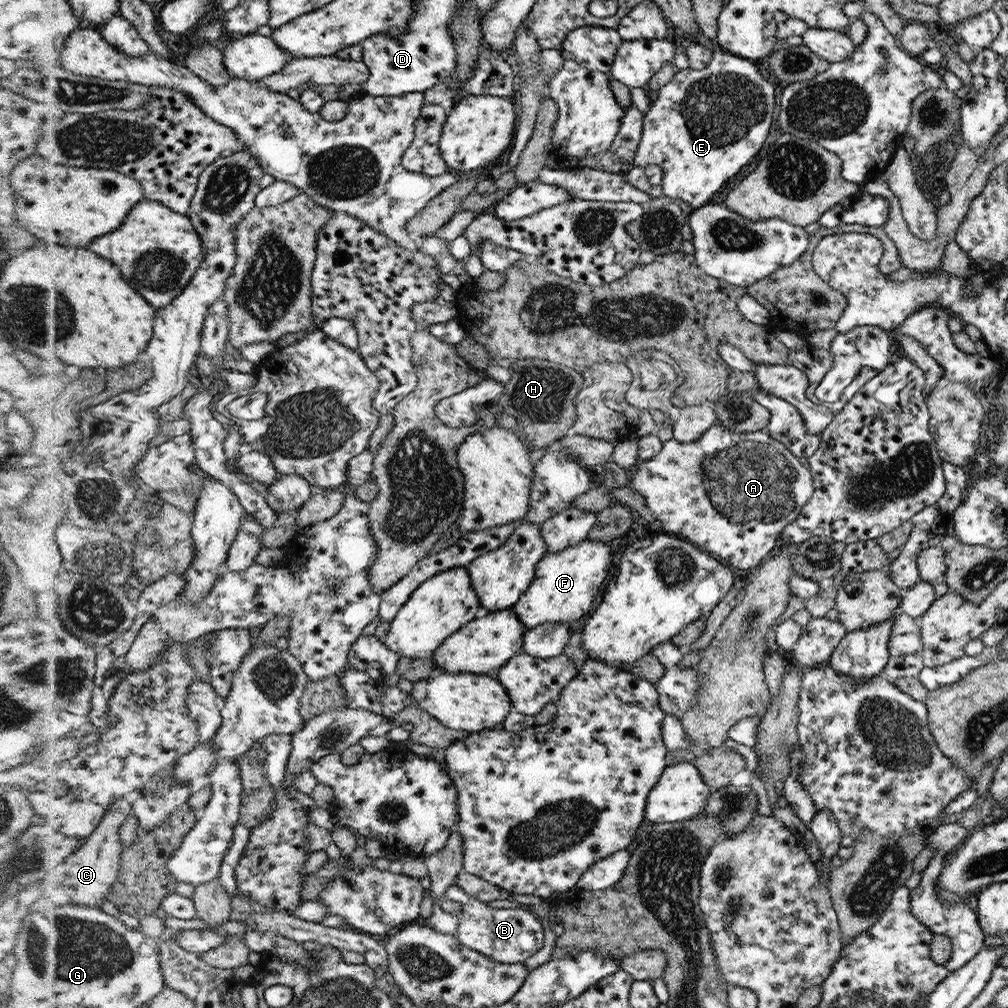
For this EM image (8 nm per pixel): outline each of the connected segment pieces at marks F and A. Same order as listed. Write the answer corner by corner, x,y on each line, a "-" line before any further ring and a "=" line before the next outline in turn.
587,539
554,554
546,554
537,565
537,577
511,609
521,619
525,630
530,630
545,622
567,624
591,612
601,596
602,582
612,568
612,549
610,544
=
717,422
697,441
664,441
658,454
650,460
640,460
638,469
634,468
626,486
642,494
646,506
662,522
663,532
693,543
734,569
754,570
762,566
774,550
778,550
782,531
798,518
815,492
811,470
806,469
798,459
766,428
742,433
728,430

